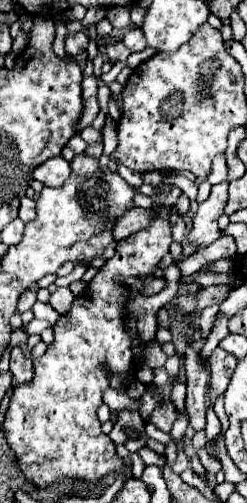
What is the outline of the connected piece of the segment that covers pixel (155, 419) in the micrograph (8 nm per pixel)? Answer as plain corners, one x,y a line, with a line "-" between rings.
165,402
161,408
155,408
151,414
151,422
163,432
171,432
171,426
175,422
175,406
171,402

